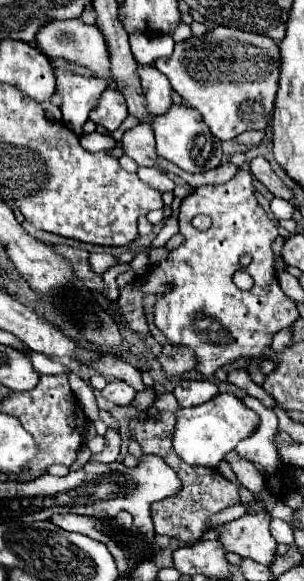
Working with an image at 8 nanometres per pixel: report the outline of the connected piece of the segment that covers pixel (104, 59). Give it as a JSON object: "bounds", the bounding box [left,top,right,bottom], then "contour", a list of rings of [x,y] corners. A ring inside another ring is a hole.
{"bounds":[36,18,118,88],"contour":[[[80,18],[48,22],[42,30],[38,30],[36,44],[48,58],[64,58],[70,64],[88,68],[92,76],[106,78],[106,82],[110,82],[108,88],[118,88],[114,78],[110,78],[110,52],[106,50],[106,38],[102,38],[102,30],[98,30],[96,24],[84,24]]]}

